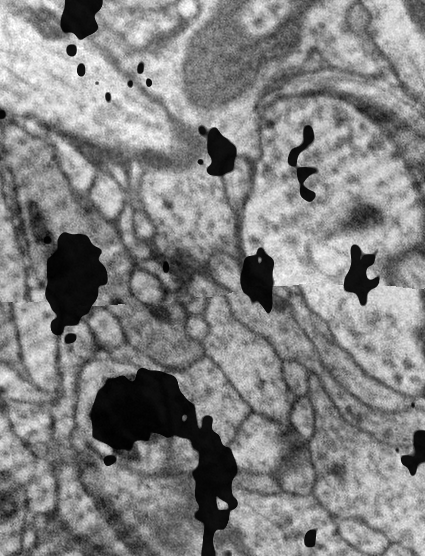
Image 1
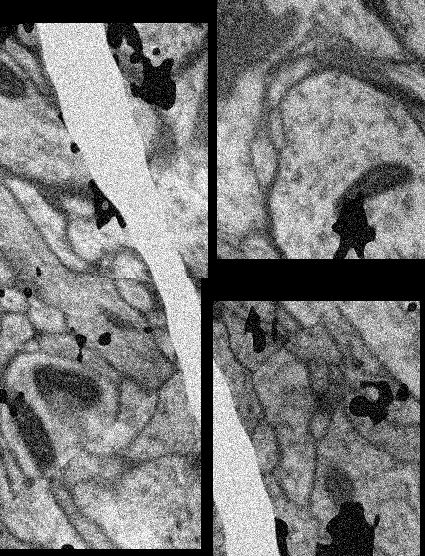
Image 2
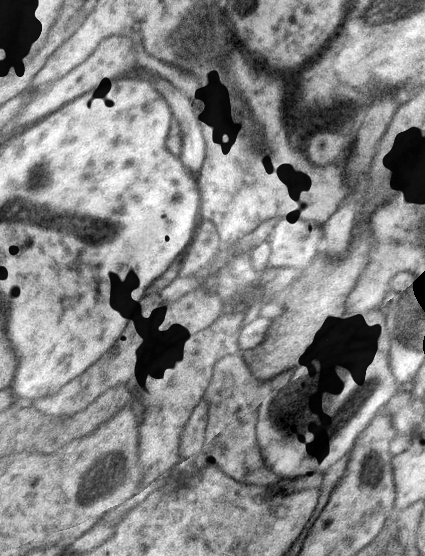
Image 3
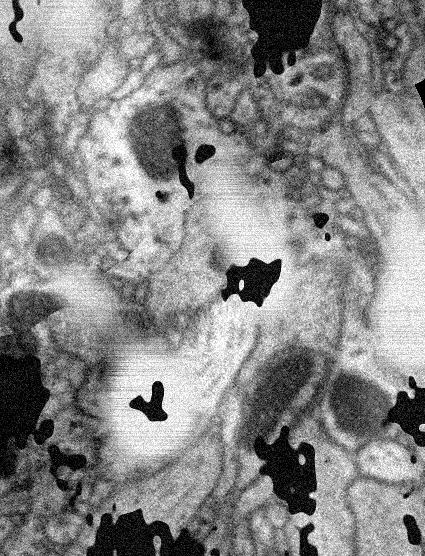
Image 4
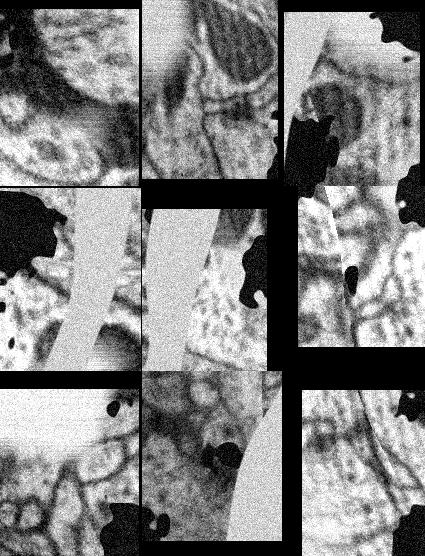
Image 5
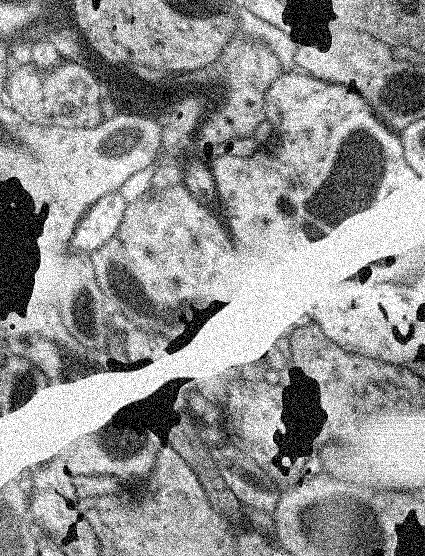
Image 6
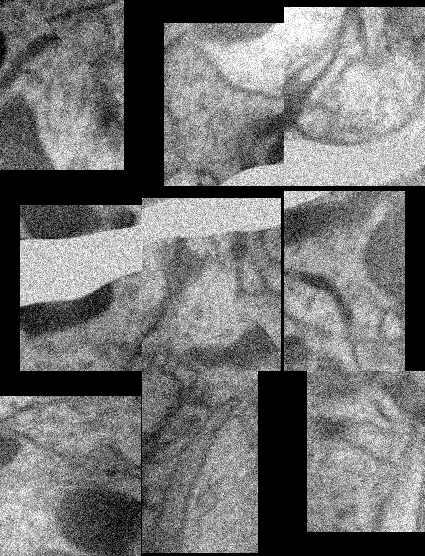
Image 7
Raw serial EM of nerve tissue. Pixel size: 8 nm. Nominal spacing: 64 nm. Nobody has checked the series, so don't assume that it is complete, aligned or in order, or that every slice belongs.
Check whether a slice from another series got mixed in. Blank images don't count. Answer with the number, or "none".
4

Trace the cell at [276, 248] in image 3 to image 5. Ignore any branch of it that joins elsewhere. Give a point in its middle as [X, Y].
[96, 462]

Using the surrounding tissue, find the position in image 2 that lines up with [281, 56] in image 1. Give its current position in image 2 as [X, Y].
[293, 35]

